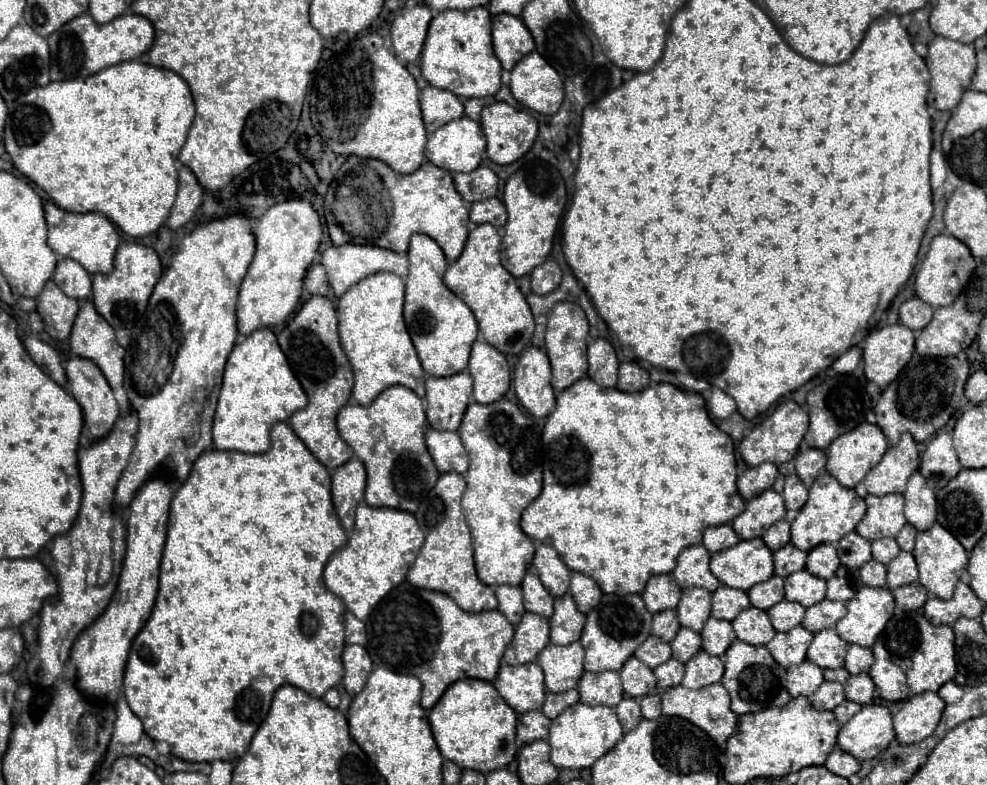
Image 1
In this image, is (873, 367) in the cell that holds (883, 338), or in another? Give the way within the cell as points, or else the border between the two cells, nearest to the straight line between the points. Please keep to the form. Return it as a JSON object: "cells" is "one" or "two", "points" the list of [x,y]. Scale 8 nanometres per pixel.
{"cells":"one","points":[[869,364]]}

